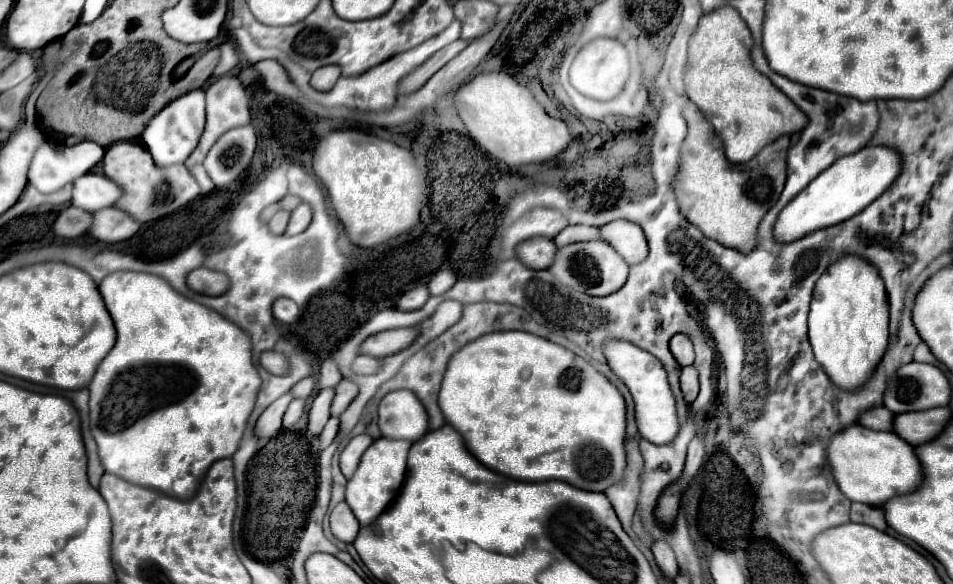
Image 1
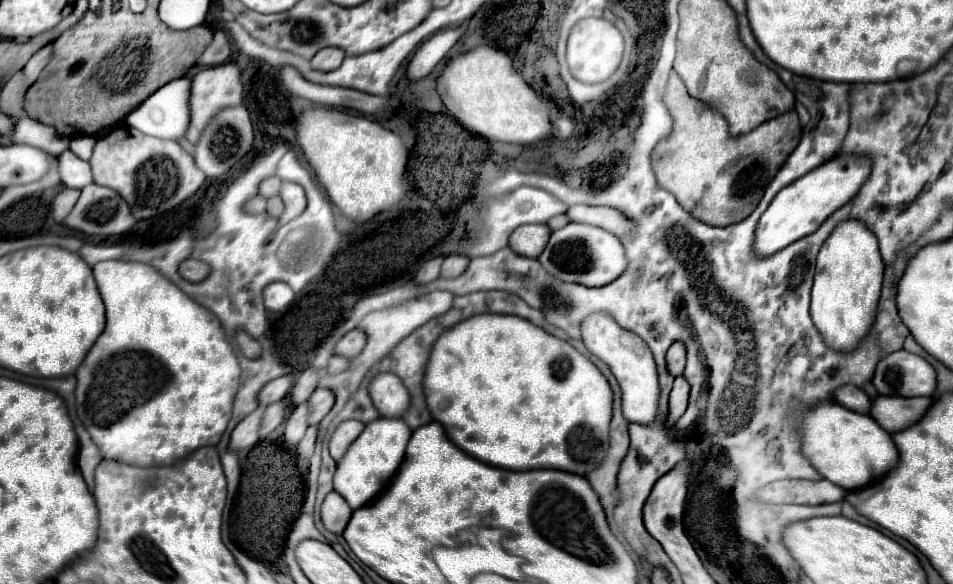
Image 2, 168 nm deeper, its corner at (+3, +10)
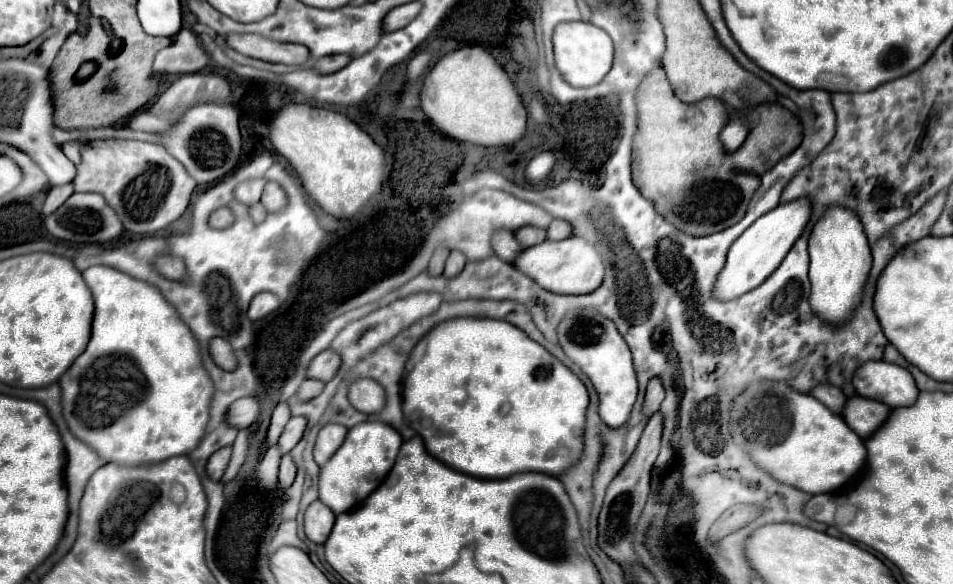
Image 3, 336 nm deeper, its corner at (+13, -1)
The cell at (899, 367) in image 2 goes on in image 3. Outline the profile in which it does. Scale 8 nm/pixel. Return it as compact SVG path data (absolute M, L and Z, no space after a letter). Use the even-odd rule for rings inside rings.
M868 361L858 367L852 379L858 395L886 403L890 407L908 407L918 399L914 377L900 365L888 361Z

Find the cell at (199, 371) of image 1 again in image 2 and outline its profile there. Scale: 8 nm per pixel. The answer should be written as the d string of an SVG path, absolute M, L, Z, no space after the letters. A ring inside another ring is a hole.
M122 260L98 262L94 266L94 278L96 278L98 290L100 290L104 306L106 306L106 330L100 334L100 338L96 340L96 344L90 348L88 356L76 370L76 380L78 380L76 382L76 410L78 410L80 422L90 432L90 436L92 436L94 444L100 448L102 456L114 458L114 460L120 460L120 462L126 462L132 466L140 466L140 468L168 466L168 464L176 464L180 458L188 456L196 448L218 444L220 436L224 434L224 428L230 422L234 394L236 394L238 382L240 382L240 366L238 366L236 354L234 354L232 346L228 344L218 318L212 312L208 312L206 308L202 308L200 304L196 304L192 298L188 298L178 286L174 286L168 278L164 278L158 270L154 270L148 264L122 262Z

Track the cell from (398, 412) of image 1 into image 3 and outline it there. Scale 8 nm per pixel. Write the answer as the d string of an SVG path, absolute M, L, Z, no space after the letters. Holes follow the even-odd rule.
M374 379L354 381L348 389L348 399L354 409L366 415L382 411L382 403L386 403L386 395L382 395L382 387L378 387Z

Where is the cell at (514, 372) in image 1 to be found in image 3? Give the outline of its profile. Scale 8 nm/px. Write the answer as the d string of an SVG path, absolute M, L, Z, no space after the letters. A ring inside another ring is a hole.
M460 317L460 319L450 319L450 321L436 325L412 349L410 359L406 363L404 379L402 379L404 419L424 439L428 453L456 471L462 471L472 477L482 477L482 479L506 479L506 477L522 473L522 471L524 473L534 471L534 473L558 477L558 475L562 475L562 471L566 471L566 467L574 467L574 463L578 463L578 459L582 457L582 431L586 427L586 403L590 403L590 397L588 397L584 383L566 365L562 365L554 355L550 355L542 345L538 345L530 337L526 337L526 333L522 329L518 329L506 321L494 321L494 319Z

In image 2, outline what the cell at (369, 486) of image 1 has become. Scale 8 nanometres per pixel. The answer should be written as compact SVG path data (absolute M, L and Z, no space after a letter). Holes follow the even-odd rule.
M378 418L366 424L362 434L352 442L352 446L346 450L342 460L338 460L336 472L334 472L334 490L344 496L348 506L352 510L364 506L370 502L392 478L392 474L398 470L406 444L410 440L412 430L406 426L402 418Z

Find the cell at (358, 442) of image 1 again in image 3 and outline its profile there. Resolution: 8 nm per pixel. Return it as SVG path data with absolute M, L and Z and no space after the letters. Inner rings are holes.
M326 425L320 429L318 439L316 439L316 447L314 447L314 461L322 467L332 455L334 451L342 445L344 437L346 437L348 429L344 425Z

